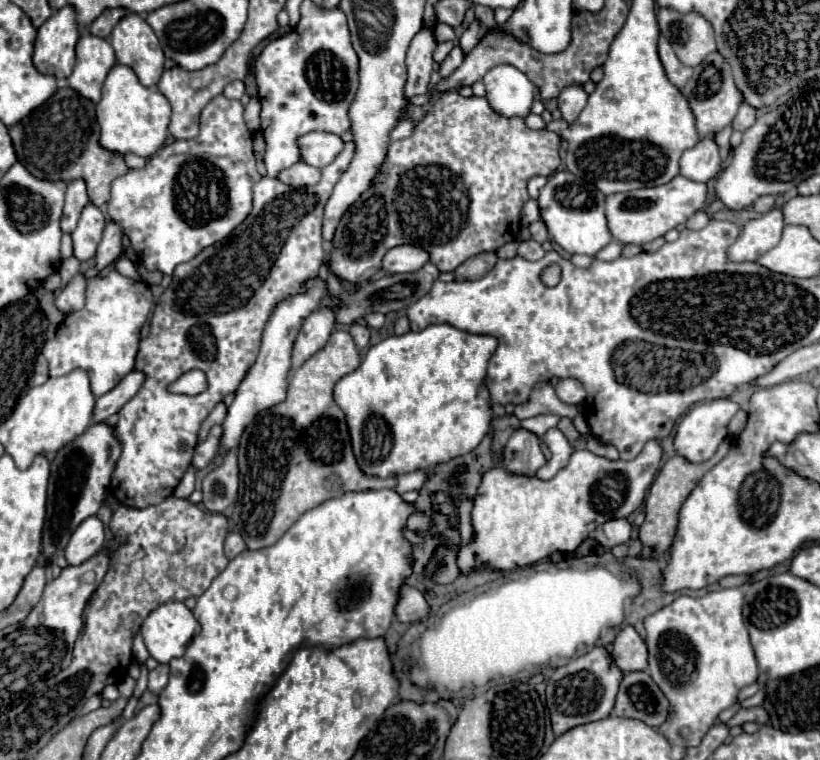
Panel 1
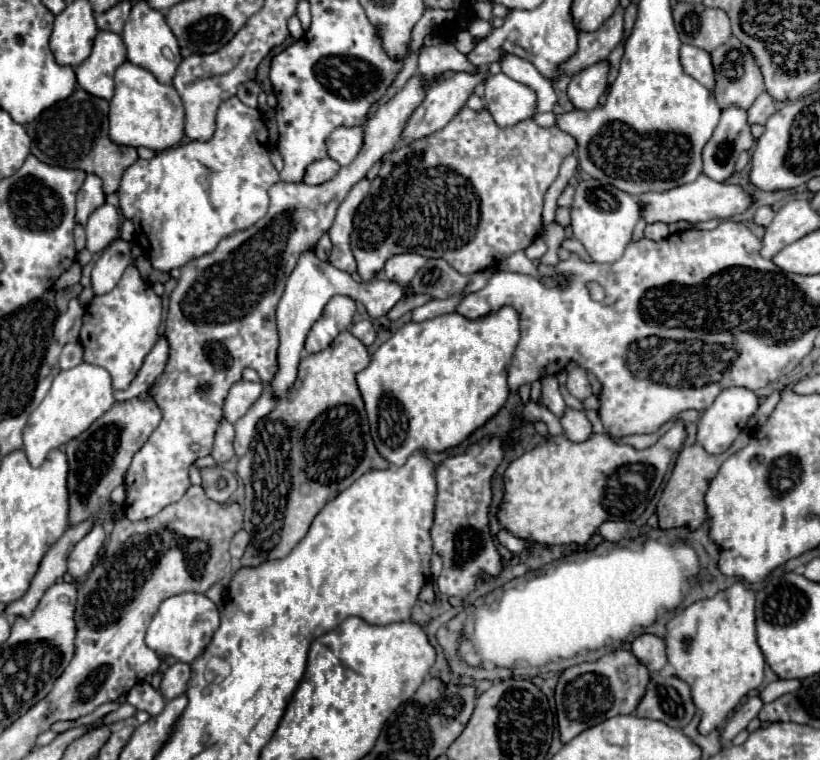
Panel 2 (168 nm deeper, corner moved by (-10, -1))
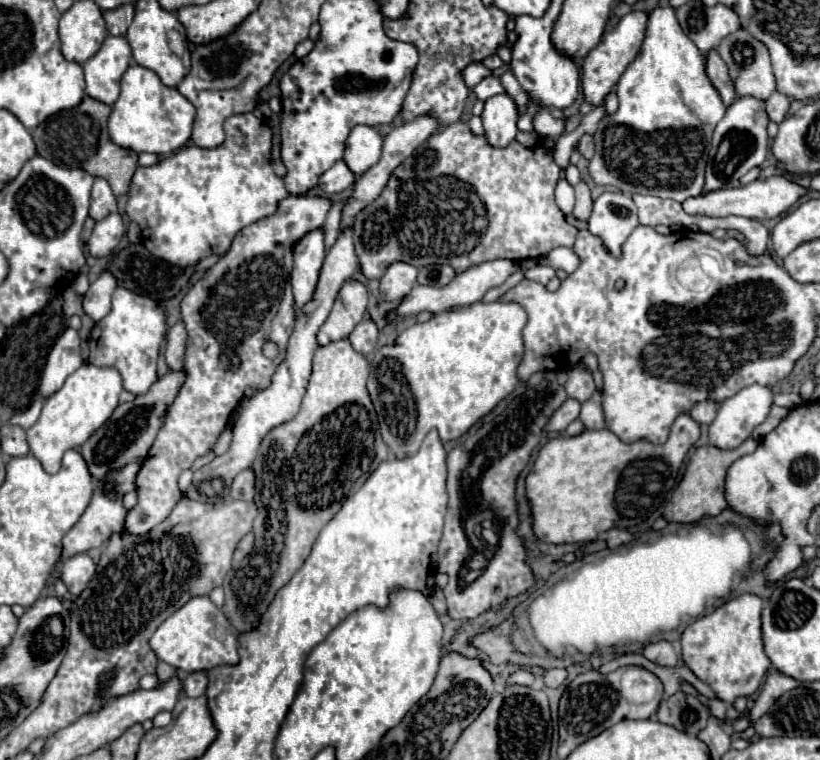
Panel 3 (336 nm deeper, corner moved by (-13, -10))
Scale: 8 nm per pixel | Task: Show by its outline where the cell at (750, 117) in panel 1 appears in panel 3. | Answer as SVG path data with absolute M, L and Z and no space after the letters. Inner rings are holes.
M774 91L774 93L766 99L766 113L768 113L768 117L770 117L772 121L780 123L780 121L786 117L786 113L788 113L790 103L792 103L790 97Z

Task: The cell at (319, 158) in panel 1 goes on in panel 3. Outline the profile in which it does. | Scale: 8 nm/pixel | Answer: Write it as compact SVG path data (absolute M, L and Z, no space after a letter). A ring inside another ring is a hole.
M356 125L346 141L344 161L352 173L362 175L378 163L382 155L382 135L370 125Z

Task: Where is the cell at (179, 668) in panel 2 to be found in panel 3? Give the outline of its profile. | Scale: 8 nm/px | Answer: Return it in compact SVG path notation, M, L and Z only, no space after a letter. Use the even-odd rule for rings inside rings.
M198 671L198 673L192 673L188 679L184 679L182 685L184 685L182 695L186 695L186 697L200 697L200 695L206 693L208 677L206 677L206 673Z

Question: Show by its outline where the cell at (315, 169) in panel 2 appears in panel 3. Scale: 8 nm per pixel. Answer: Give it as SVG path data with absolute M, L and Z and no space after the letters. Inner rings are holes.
M336 161L324 175L322 181L318 183L318 187L326 193L342 193L344 189L348 189L352 183L356 181L354 173L348 169L348 165L344 161Z

